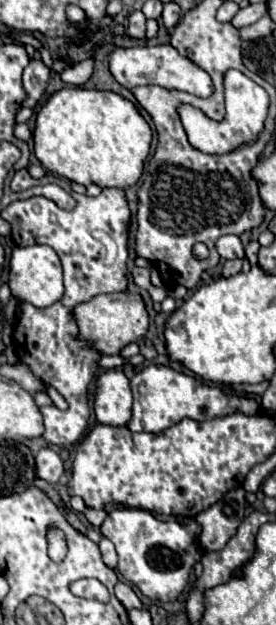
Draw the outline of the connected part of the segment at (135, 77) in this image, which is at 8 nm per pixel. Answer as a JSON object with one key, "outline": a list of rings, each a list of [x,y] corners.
{"outline":[[[171,45],[155,47],[117,47],[109,53],[109,71],[123,87],[131,89],[137,85],[159,85],[165,89],[185,91],[197,97],[209,97],[213,93],[211,79],[199,67],[193,67],[189,59],[181,57]]]}

